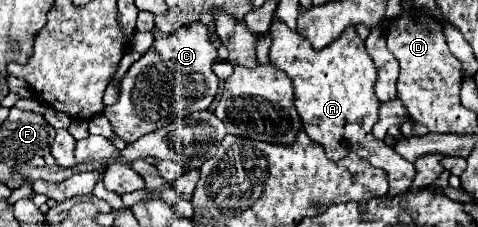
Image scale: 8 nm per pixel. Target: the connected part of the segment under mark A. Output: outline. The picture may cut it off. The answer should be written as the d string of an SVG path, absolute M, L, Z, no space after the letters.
M278 20L272 22L270 36L270 60L276 68L292 78L296 96L294 104L306 134L326 150L326 156L332 162L342 160L348 152L356 152L358 156L370 160L372 166L382 168L388 174L390 182L388 196L408 192L408 184L412 184L414 172L412 164L400 160L400 156L396 156L396 152L384 144L384 140L376 140L372 136L372 126L378 122L380 108L380 102L374 94L376 68L372 68L372 60L368 60L364 40L358 38L356 30L352 26L346 28L338 40L318 52L308 44L308 40L304 40L298 32L292 32L286 24L280 24Z

